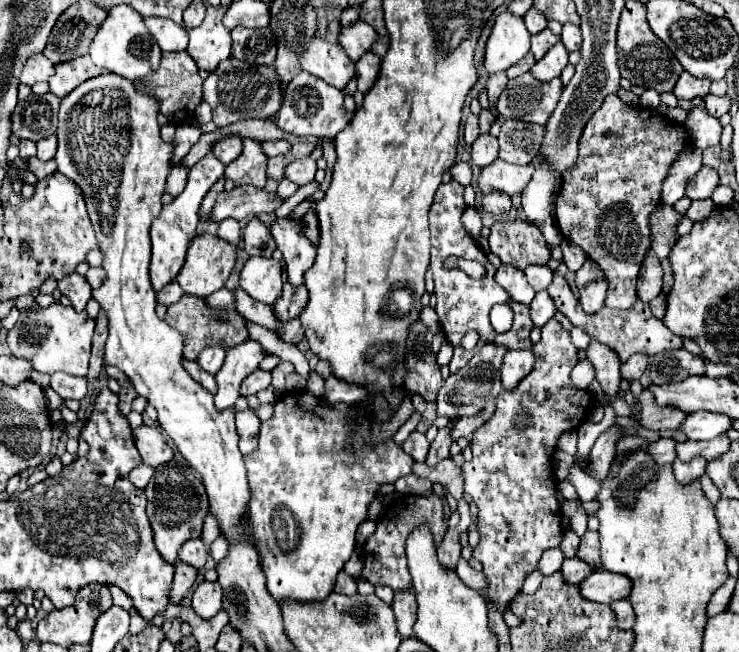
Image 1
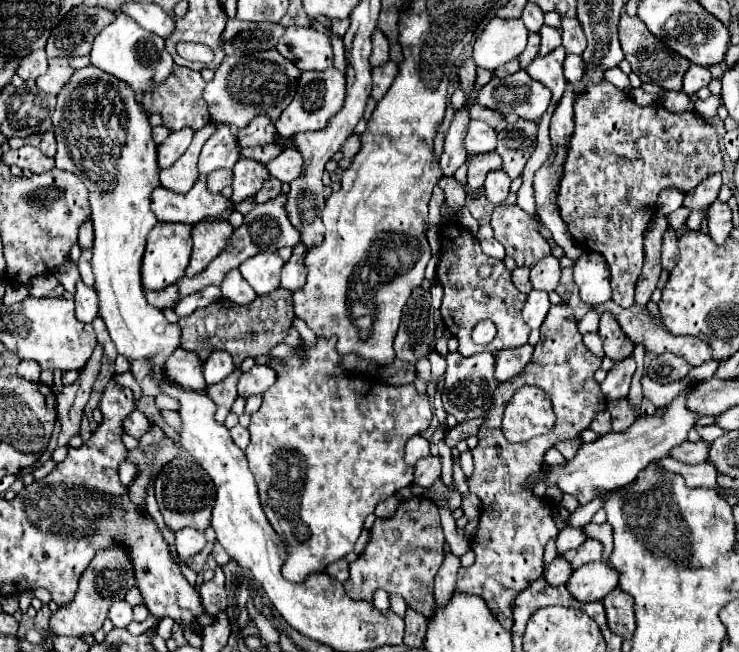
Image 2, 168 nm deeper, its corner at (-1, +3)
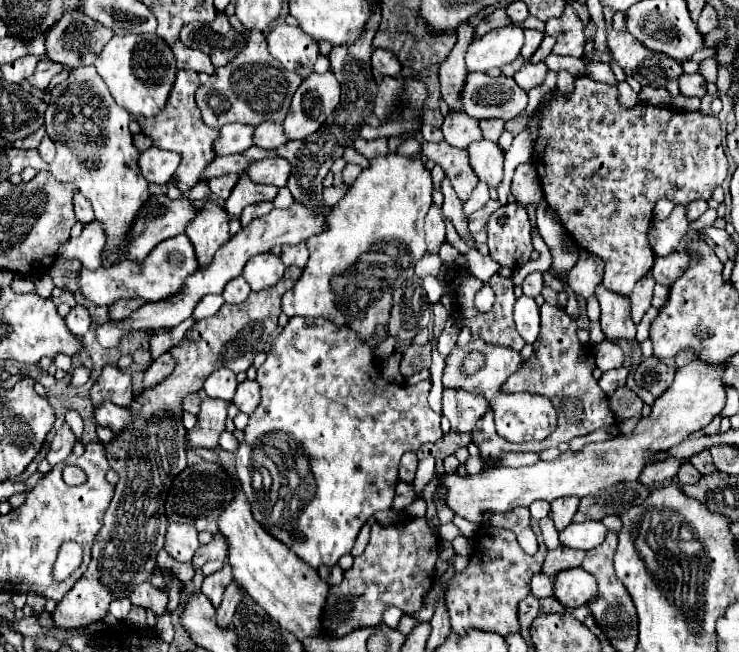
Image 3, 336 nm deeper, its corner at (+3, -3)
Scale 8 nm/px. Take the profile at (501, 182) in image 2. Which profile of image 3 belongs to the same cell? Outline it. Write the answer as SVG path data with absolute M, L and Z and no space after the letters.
M488 139L470 143L468 159L470 159L470 165L472 165L474 173L478 175L478 179L486 181L488 187L498 187L498 183L502 181L504 153L496 143L492 143Z

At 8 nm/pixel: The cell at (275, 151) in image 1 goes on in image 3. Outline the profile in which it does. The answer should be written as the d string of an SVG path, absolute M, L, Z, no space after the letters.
M244 155L218 157L208 165L208 169L200 177L200 181L208 181L208 179L214 179L214 177L220 177L226 173L244 173L248 165L250 165L250 159L246 159Z

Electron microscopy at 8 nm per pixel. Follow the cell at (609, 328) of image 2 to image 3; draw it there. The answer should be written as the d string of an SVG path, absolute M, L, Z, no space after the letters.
M600 285L596 289L596 297L600 301L600 323L602 323L602 331L606 333L608 339L628 339L634 341L634 333L636 333L636 325L630 317L630 299L626 295L614 295L614 291L604 289L604 285Z

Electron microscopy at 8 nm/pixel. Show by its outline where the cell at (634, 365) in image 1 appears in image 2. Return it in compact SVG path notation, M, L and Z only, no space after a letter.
M626 357L620 365L616 365L608 371L608 377L602 381L602 393L604 393L606 401L616 401L616 399L628 395L630 379L632 379L634 371L636 371L634 357Z

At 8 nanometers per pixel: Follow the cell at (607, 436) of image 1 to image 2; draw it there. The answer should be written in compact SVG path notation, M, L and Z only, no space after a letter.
M628 399L612 401L612 403L608 403L608 409L610 409L610 413L612 413L612 431L616 431L616 433L628 429L628 427L636 421L634 409L630 407Z

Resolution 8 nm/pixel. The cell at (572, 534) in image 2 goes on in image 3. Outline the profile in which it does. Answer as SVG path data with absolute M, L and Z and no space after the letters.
M586 521L586 523L570 523L560 533L560 543L574 547L574 549L594 549L604 543L608 529L600 521Z

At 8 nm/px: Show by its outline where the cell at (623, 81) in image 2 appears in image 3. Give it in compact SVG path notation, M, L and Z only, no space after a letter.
M588 63L586 65L586 75L596 79L596 81L602 81L602 83L608 83L608 85L616 85L616 77L612 73L612 69L606 65L606 63Z

